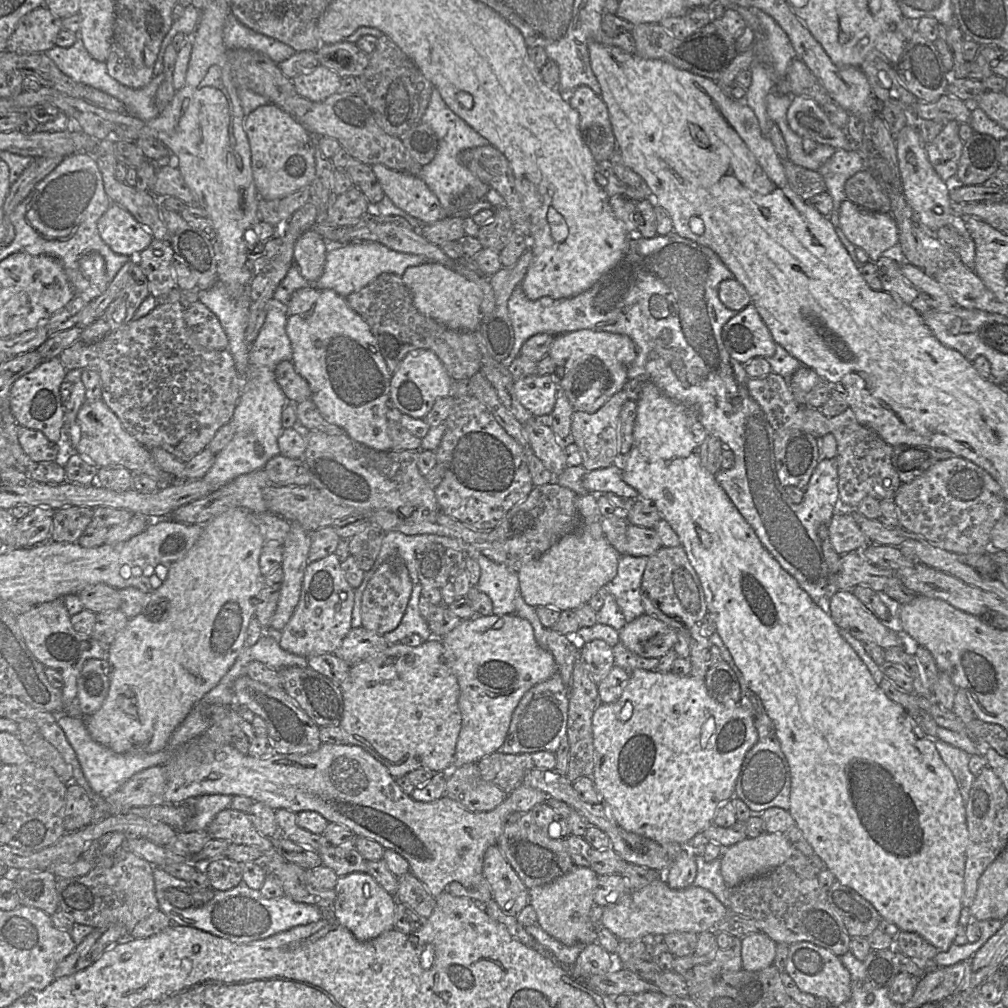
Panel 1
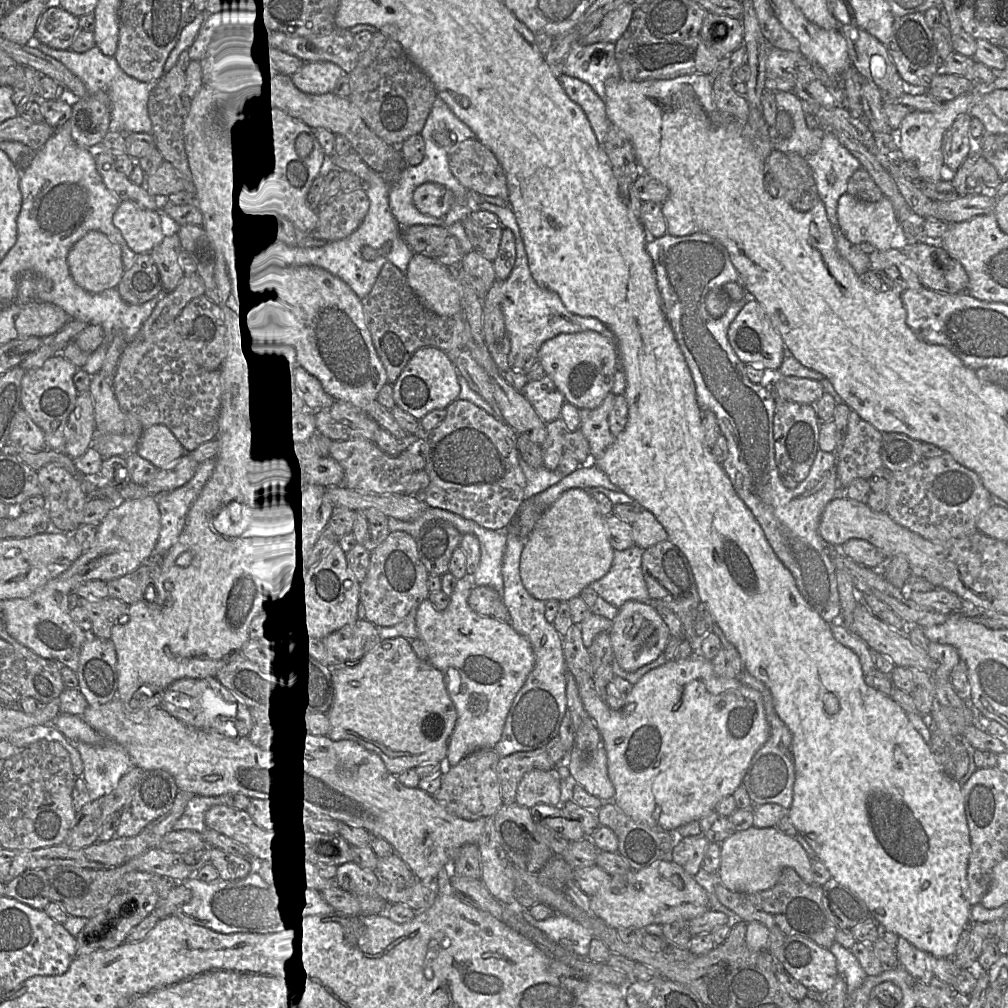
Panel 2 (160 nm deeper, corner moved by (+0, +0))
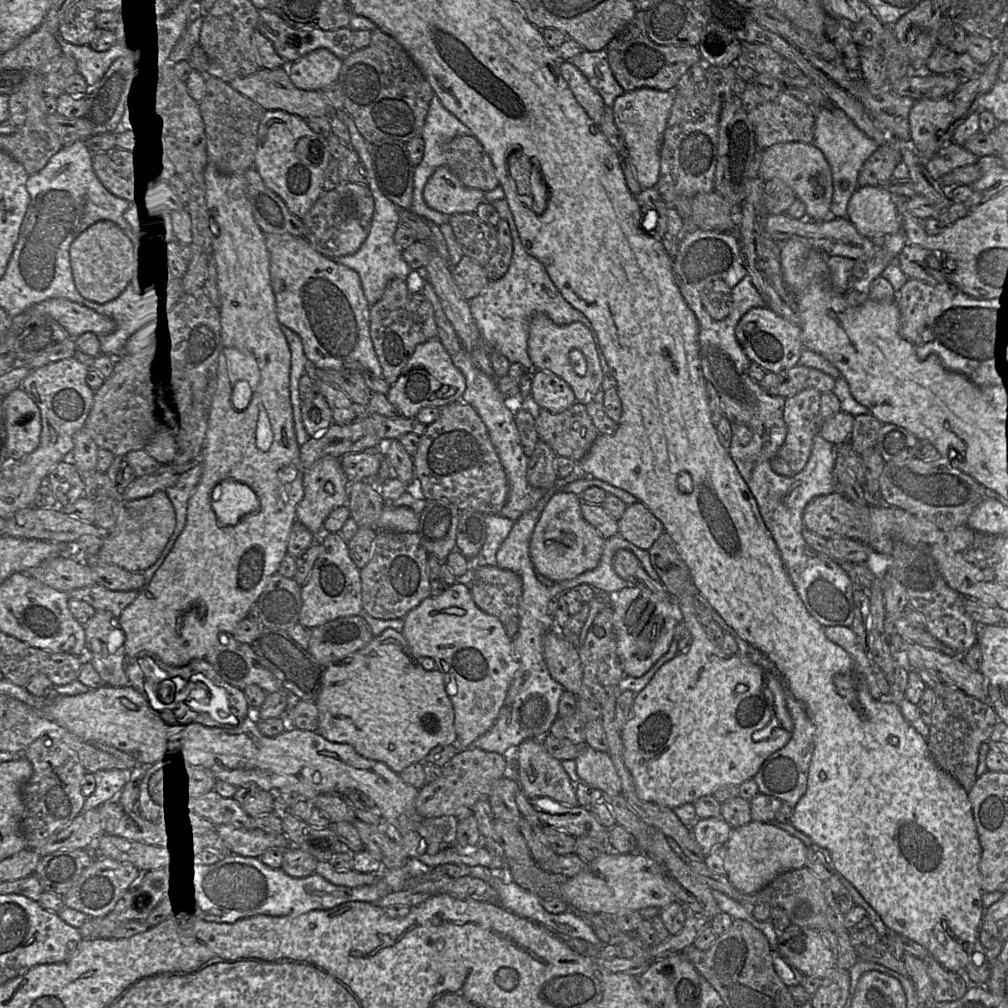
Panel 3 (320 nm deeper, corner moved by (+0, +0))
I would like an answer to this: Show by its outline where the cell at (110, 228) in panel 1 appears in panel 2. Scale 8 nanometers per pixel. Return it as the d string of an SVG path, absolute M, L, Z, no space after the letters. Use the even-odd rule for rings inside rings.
M121 201L113 215L113 224L119 229L129 248L136 254L150 253L165 237L161 211L147 210L129 201Z

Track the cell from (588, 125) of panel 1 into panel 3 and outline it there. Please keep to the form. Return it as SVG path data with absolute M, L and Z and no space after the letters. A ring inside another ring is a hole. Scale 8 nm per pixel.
M570 60L561 61L559 69L577 102L590 119L599 125L605 110L601 95L589 84L587 78Z

